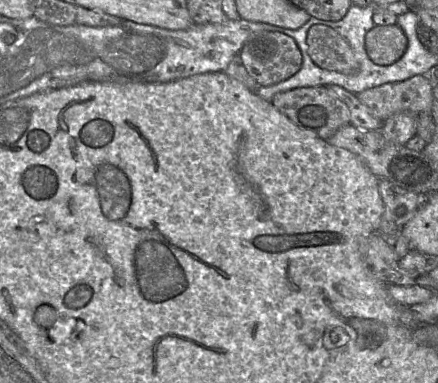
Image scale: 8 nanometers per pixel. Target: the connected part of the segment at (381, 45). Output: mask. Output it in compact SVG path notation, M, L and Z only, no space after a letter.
M398 25L374 26L365 36L369 59L380 66L389 66L402 58L408 48L408 38Z

